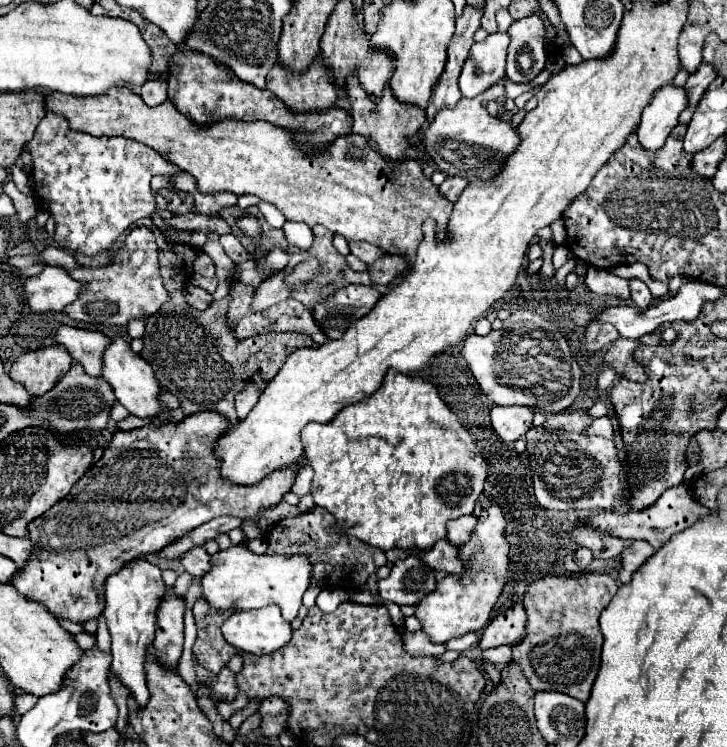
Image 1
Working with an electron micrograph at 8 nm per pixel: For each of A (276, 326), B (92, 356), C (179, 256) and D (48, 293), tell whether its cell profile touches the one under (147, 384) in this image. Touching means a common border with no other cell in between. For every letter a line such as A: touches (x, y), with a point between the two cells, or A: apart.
A: apart
B: touches (102, 358)
C: touches (153, 371)
D: apart

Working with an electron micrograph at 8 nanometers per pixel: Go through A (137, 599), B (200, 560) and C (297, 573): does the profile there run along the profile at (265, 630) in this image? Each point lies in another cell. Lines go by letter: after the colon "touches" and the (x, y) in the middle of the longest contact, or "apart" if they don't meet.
A: apart
B: apart
C: touches (265, 606)

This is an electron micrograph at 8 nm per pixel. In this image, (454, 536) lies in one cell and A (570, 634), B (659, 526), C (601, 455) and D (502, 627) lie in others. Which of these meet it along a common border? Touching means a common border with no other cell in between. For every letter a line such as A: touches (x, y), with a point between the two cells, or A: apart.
A: apart
B: apart
C: apart
D: apart

